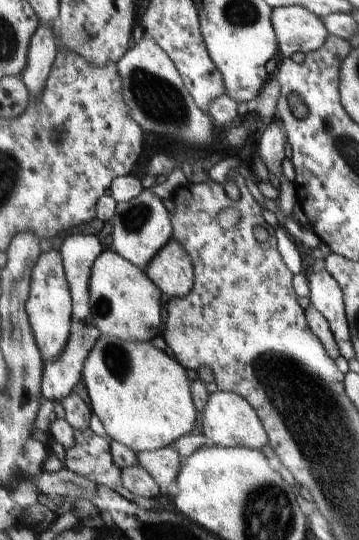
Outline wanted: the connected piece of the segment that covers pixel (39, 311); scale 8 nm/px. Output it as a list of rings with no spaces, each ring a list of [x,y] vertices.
[[[55,250],[42,252],[32,268],[29,296],[25,303],[25,310],[42,359],[54,361],[61,357],[69,339],[72,308],[61,253]]]

